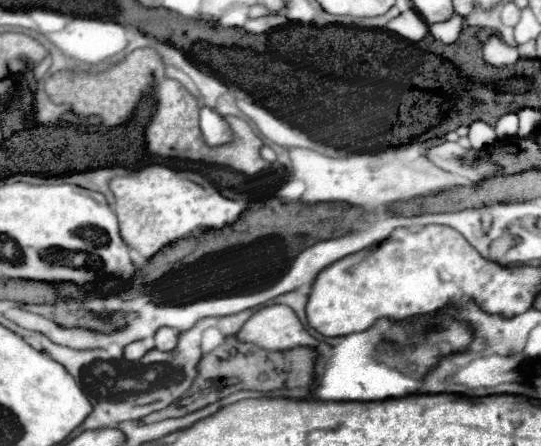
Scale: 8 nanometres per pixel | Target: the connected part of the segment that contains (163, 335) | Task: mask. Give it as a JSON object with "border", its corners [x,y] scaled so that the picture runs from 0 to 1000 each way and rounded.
{"border":[[[299,733],[292,738],[292,747],[285,751],[285,765],[288,765],[288,783],[296,787],[318,787],[329,769],[329,742],[325,738],[314,738],[314,733]]]}

